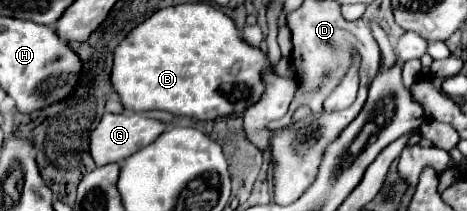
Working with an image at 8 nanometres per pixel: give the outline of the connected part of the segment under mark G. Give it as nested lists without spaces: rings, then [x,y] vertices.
[[[104,113],[98,127],[90,135],[90,151],[98,167],[108,165],[108,163],[120,163],[138,149],[150,145],[156,137],[160,137],[166,129],[166,123],[144,117],[140,113],[126,113],[126,115],[114,115],[114,113]]]

